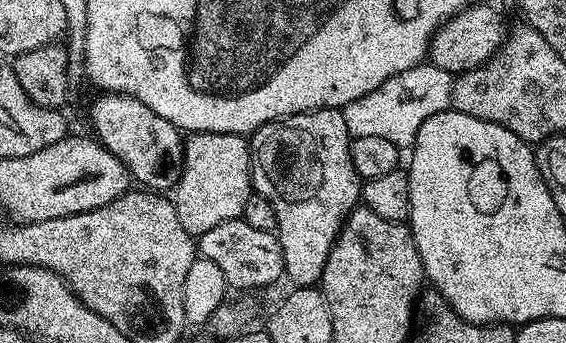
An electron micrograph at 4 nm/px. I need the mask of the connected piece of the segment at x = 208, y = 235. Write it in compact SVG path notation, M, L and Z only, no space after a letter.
M241 218L220 222L220 226L208 230L197 237L196 248L201 259L213 262L226 279L227 285L234 288L266 288L283 279L284 250L277 235L268 230L256 230Z

